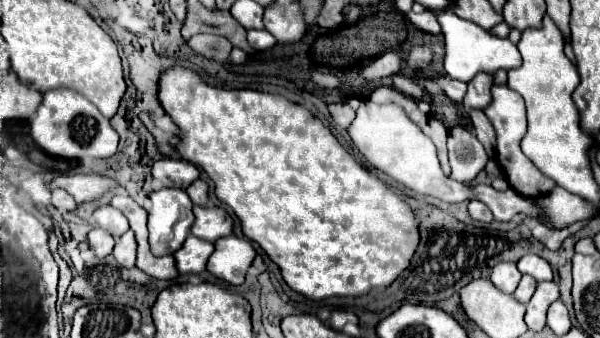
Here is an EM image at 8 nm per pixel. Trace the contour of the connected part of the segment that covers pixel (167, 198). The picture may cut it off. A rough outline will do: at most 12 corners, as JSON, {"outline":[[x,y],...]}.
{"outline":[[181,189],[149,195],[149,243],[173,255],[193,223]]}

